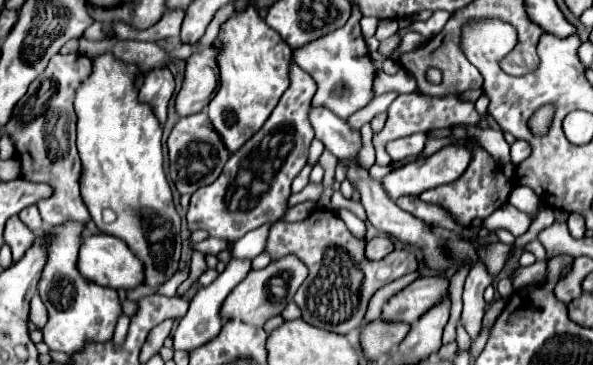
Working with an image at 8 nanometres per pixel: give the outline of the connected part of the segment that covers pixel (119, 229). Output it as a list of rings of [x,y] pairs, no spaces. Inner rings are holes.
[[[104,52],[92,60],[92,76],[76,84],[74,88],[74,110],[78,116],[78,152],[82,160],[80,192],[88,204],[90,216],[96,226],[112,236],[122,238],[146,266],[146,284],[160,286],[174,276],[180,262],[180,216],[172,202],[172,190],[162,168],[162,126],[150,104],[138,100],[136,80],[140,68],[134,62],[116,58],[112,52]],[[110,208],[116,212],[116,220],[106,224],[102,212]]]

